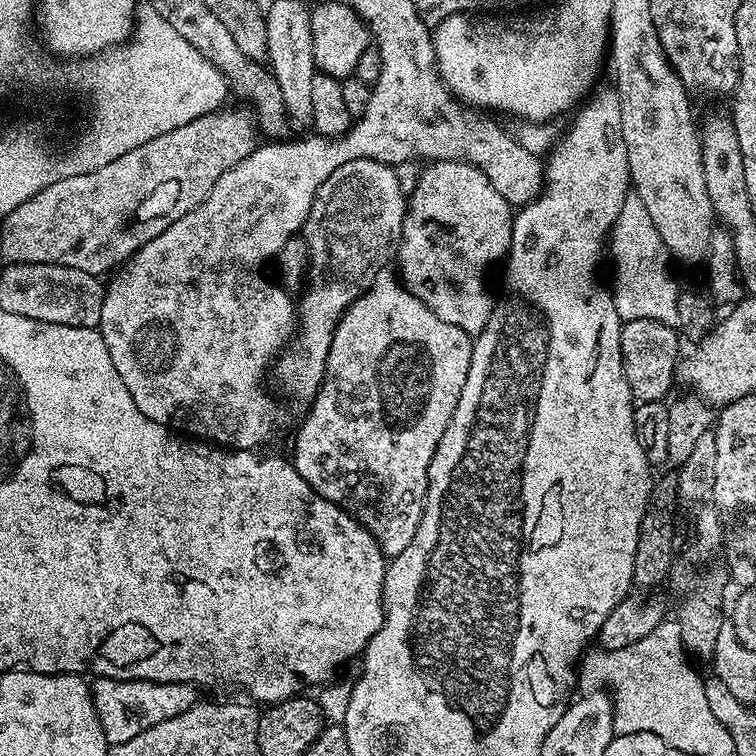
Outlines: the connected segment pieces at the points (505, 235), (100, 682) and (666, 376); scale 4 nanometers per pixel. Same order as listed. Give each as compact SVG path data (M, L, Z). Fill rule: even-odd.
M433 160L428 168L410 188L407 197L408 211L404 213L404 225L398 245L398 275L407 288L442 322L458 326L470 334L479 334L486 326L494 307L494 300L488 297L488 288L484 285L484 271L495 260L503 261L508 249L512 247L513 209L490 186L490 178L482 174L472 164L463 164L460 160Z
M98 676L91 681L90 687L98 722L102 722L109 745L130 742L130 738L138 738L142 730L150 730L150 726L158 726L158 722L166 722L166 718L174 718L198 703L195 684L159 684L149 680L111 680Z
M650 318L630 320L621 327L622 366L633 401L645 404L667 397L667 392L672 388L672 379L675 381L678 376L678 361L682 356L680 344L682 340L677 329Z

